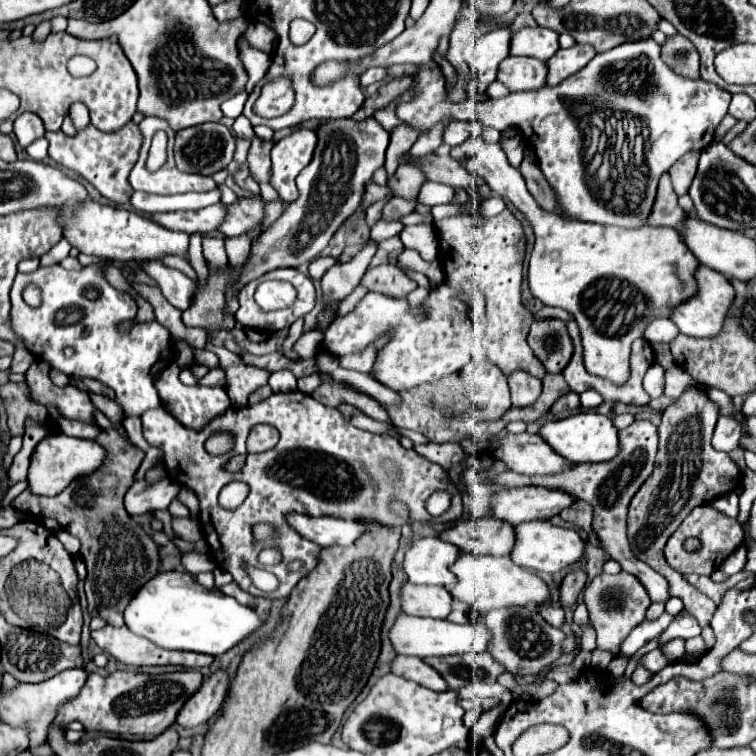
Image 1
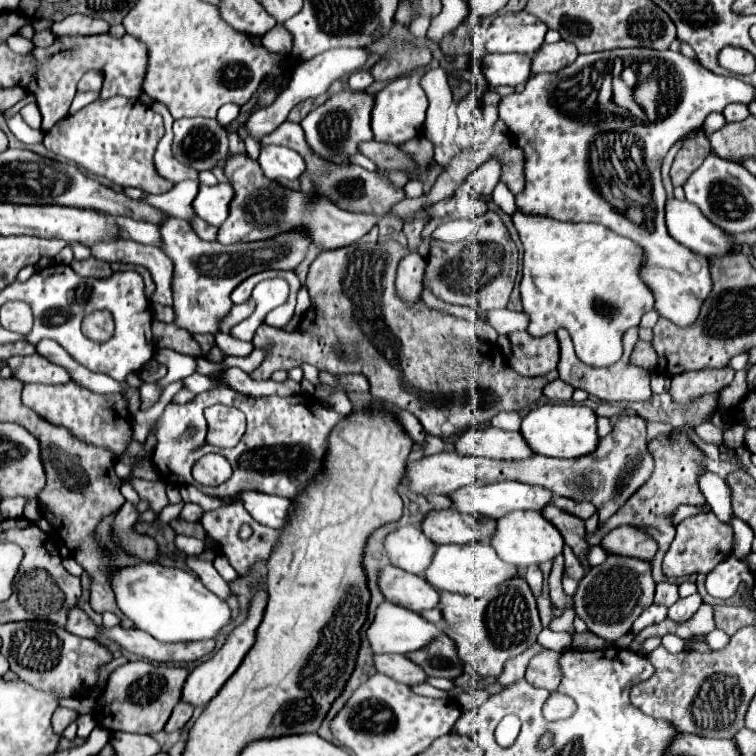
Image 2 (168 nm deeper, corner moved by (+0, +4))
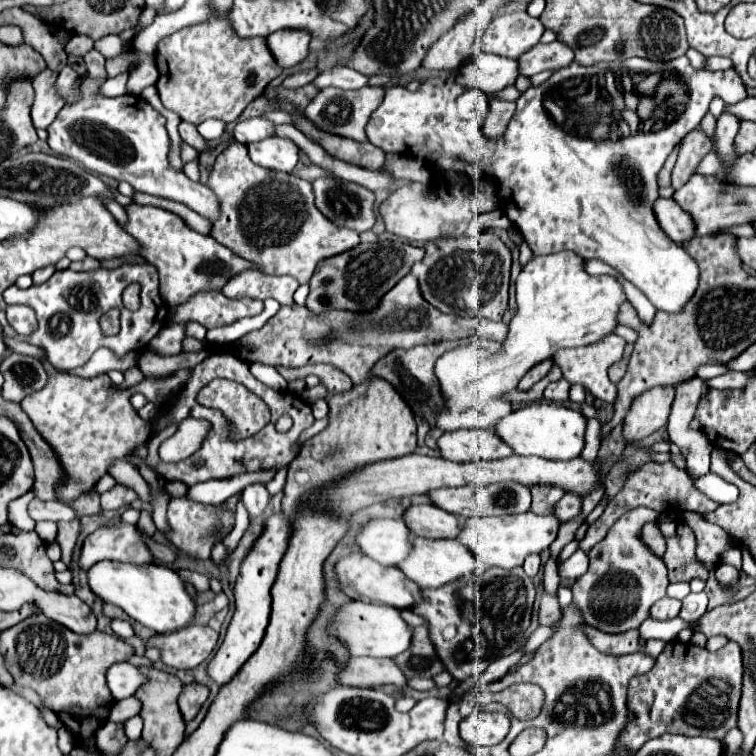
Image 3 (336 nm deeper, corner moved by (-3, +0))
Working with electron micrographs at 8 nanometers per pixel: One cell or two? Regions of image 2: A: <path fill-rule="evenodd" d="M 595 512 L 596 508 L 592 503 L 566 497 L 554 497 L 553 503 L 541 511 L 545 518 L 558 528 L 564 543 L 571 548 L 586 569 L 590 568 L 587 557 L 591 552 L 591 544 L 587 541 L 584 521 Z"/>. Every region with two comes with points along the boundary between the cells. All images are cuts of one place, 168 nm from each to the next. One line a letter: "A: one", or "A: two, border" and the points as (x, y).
A: two, border (552, 503), (568, 511), (584, 520)

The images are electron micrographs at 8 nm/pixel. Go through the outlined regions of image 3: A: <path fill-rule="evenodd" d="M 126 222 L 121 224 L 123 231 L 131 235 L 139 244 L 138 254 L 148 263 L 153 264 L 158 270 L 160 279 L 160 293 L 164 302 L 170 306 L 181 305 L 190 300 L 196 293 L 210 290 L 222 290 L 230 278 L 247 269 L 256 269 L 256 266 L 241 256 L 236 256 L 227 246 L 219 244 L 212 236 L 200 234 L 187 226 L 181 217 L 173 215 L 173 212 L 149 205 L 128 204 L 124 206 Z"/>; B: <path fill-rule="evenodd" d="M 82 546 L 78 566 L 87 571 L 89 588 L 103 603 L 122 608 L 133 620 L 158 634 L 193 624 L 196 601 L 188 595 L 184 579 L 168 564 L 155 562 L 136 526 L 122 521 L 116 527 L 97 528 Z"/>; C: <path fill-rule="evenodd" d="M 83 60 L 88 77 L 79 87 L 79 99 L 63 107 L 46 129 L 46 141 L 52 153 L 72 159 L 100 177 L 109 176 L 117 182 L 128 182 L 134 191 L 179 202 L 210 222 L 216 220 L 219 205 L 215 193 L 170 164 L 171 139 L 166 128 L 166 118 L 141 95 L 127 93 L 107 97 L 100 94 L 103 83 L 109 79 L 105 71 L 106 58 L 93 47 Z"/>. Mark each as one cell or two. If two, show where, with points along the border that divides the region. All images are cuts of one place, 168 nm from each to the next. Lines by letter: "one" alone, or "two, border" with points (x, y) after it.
A: one
B: two, border (154, 562), (131, 563), (115, 559), (103, 559), (95, 563), (87, 571)
C: one

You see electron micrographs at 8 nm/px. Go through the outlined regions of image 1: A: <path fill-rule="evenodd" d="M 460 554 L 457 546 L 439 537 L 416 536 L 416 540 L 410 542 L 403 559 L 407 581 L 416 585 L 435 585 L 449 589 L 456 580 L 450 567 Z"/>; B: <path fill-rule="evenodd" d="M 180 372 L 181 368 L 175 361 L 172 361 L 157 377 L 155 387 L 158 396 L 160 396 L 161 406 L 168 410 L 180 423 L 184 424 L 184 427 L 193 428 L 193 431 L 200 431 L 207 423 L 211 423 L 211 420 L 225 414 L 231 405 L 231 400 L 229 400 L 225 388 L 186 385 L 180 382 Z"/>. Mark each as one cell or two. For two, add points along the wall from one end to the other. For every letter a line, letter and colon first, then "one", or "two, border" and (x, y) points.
A: one
B: one

